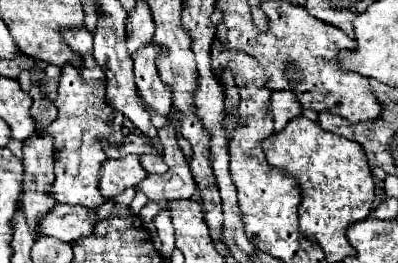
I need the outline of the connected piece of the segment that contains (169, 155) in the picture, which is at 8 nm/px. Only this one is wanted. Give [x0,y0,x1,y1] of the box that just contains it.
[137,120,195,202]

